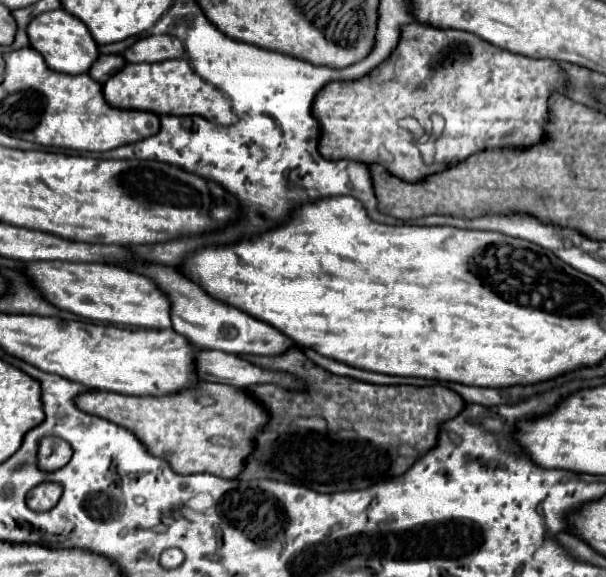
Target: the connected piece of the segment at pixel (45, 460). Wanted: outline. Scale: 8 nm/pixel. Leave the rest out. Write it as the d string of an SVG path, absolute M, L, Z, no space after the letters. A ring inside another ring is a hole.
M46 437L40 441L38 449L38 467L54 471L64 467L72 457L72 447L60 437Z

